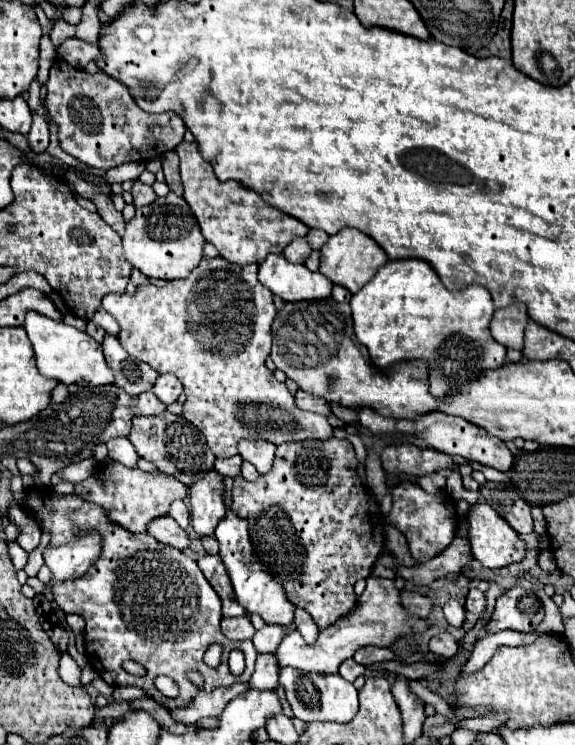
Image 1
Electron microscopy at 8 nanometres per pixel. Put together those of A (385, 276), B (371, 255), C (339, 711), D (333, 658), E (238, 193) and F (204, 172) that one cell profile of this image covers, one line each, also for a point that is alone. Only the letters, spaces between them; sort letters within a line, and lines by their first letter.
A
B
C
D
E F

